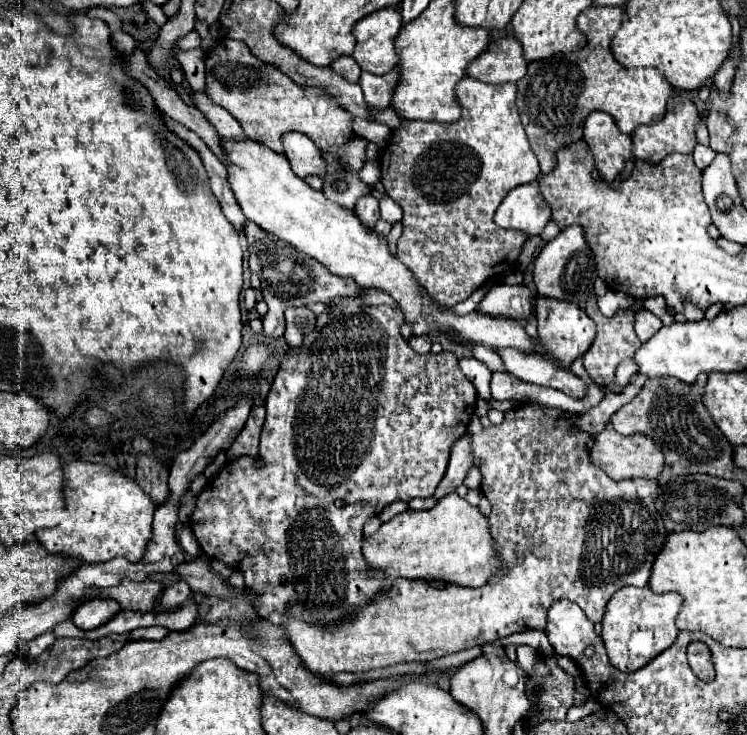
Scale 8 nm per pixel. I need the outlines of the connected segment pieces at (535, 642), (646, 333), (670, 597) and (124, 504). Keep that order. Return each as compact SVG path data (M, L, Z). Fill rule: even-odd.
M526 630L526 632L522 632L522 634L514 634L514 636L508 636L508 638L502 638L502 640L496 640L494 644L502 644L502 646L508 646L508 644L514 644L514 646L530 644L532 648L540 650L540 652L546 654L546 656L552 656L552 654L554 654L554 648L550 646L546 634L540 632L540 630Z
M638 310L636 312L636 334L642 342L650 340L660 328L662 328L662 322L652 312L648 312L648 310Z
M626 586L614 594L606 606L606 614L602 620L602 640L608 650L608 658L612 666L622 672L632 672L634 666L646 666L660 652L670 648L678 636L678 628L674 624L676 614L682 606L680 594L654 594L650 588L634 588Z
M70 462L64 466L66 518L54 528L36 532L36 540L50 552L82 562L106 562L124 556L138 562L150 540L150 524L156 506L138 488L138 484L118 470L92 462Z

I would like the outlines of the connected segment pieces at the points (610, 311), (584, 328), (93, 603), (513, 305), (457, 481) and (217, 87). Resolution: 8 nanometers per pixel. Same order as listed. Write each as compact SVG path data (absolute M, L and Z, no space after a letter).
M610 290L610 292L606 292L606 296L598 298L598 306L604 316L614 316L618 308L630 308L634 304L636 304L636 300L632 296L622 294L622 292L614 292L614 290Z
M536 298L536 320L538 320L538 340L544 354L556 362L560 368L570 368L572 362L582 356L594 342L596 324L584 310L572 302L554 302L552 298Z
M94 598L94 600L84 602L76 610L72 622L82 630L94 630L94 628L106 624L118 612L120 612L120 606L118 606L116 600L112 600L112 598Z
M494 284L484 300L476 306L476 312L492 318L510 318L510 320L528 320L532 316L532 290L524 284L504 286Z
M466 432L466 434L462 434L462 438L458 438L458 442L454 442L450 460L448 460L448 470L446 470L442 482L438 484L434 496L440 500L446 494L454 492L464 482L472 464L474 464L474 460L472 460L472 448L470 448L470 432Z
M224 38L206 54L206 94L240 122L248 138L274 152L282 152L282 134L290 130L306 134L320 150L348 142L354 136L350 128L352 116L334 98L326 98L326 90L302 90L286 74L254 58L248 46L238 40Z

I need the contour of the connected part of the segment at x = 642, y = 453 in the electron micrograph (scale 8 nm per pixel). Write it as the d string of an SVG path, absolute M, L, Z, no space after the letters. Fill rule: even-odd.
M604 430L596 434L596 442L590 448L592 462L604 470L612 480L628 480L628 478L648 478L656 480L664 468L664 454L654 446L654 442L642 434L638 436L620 436L616 430Z

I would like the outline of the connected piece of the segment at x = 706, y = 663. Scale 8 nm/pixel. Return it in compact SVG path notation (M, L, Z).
M692 642L688 646L688 662L700 680L710 682L714 678L714 670L710 666L710 650L706 650L702 642Z

